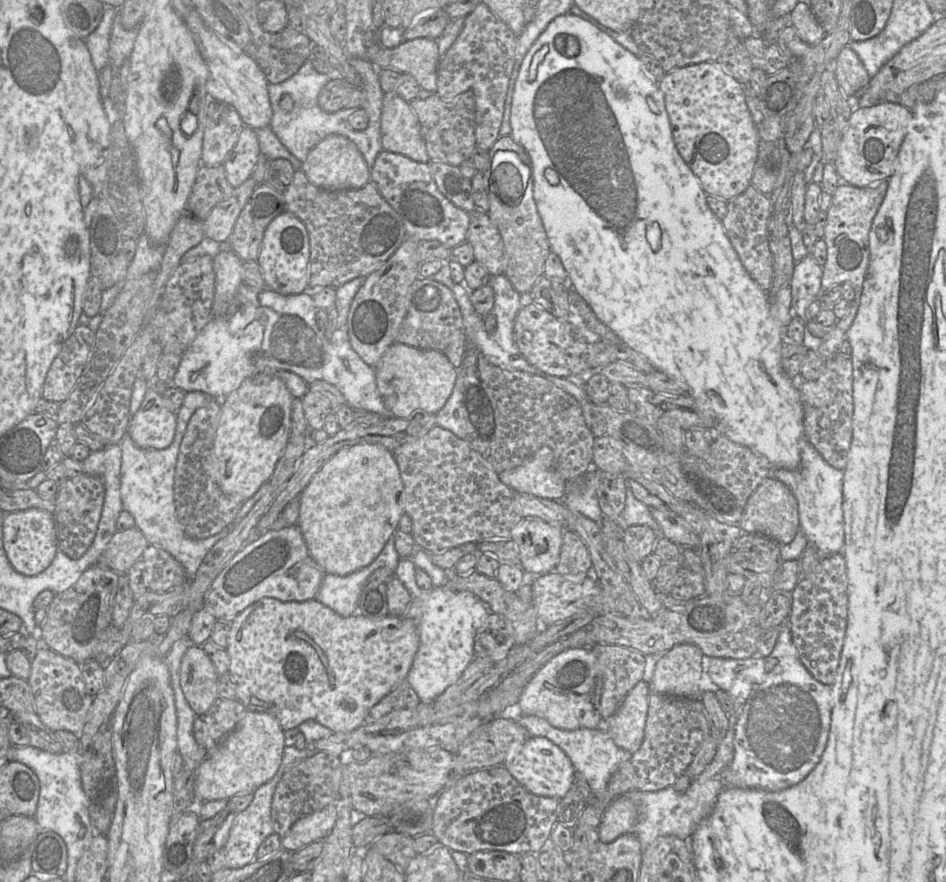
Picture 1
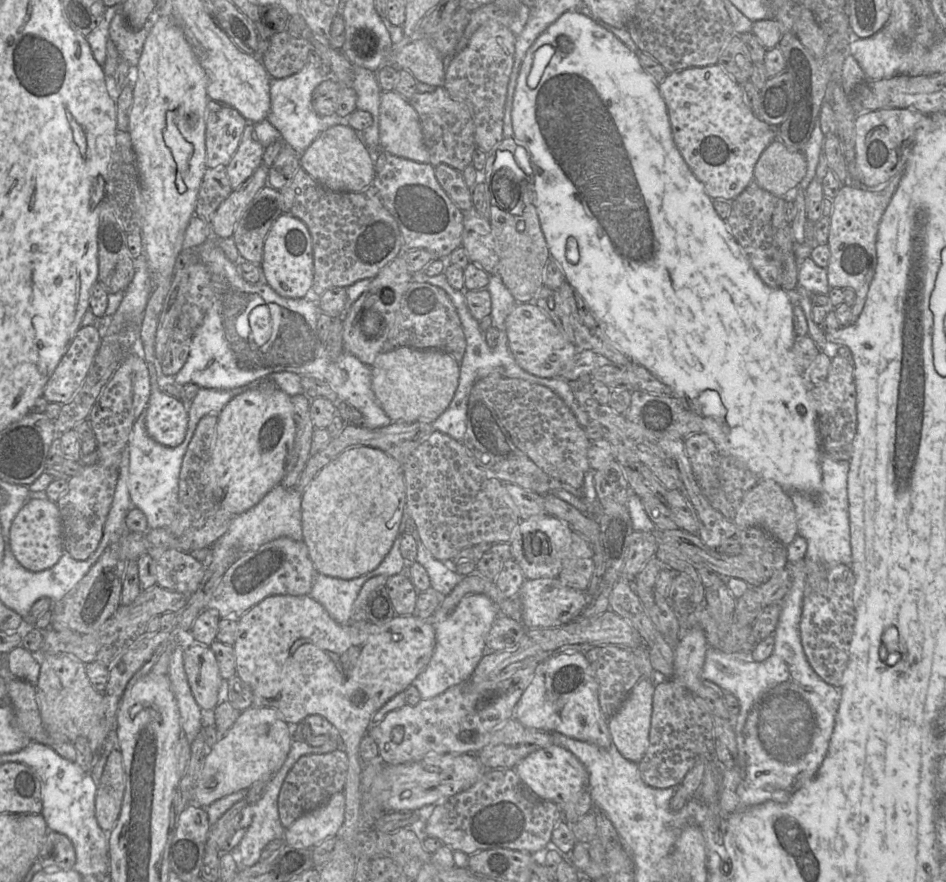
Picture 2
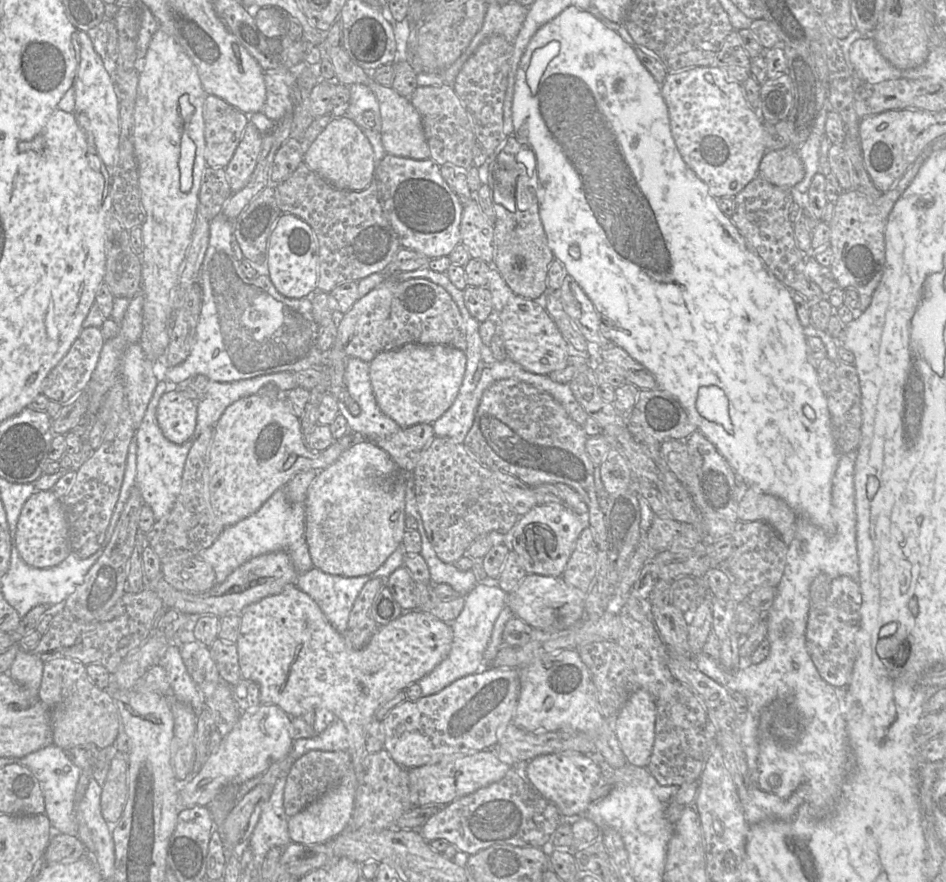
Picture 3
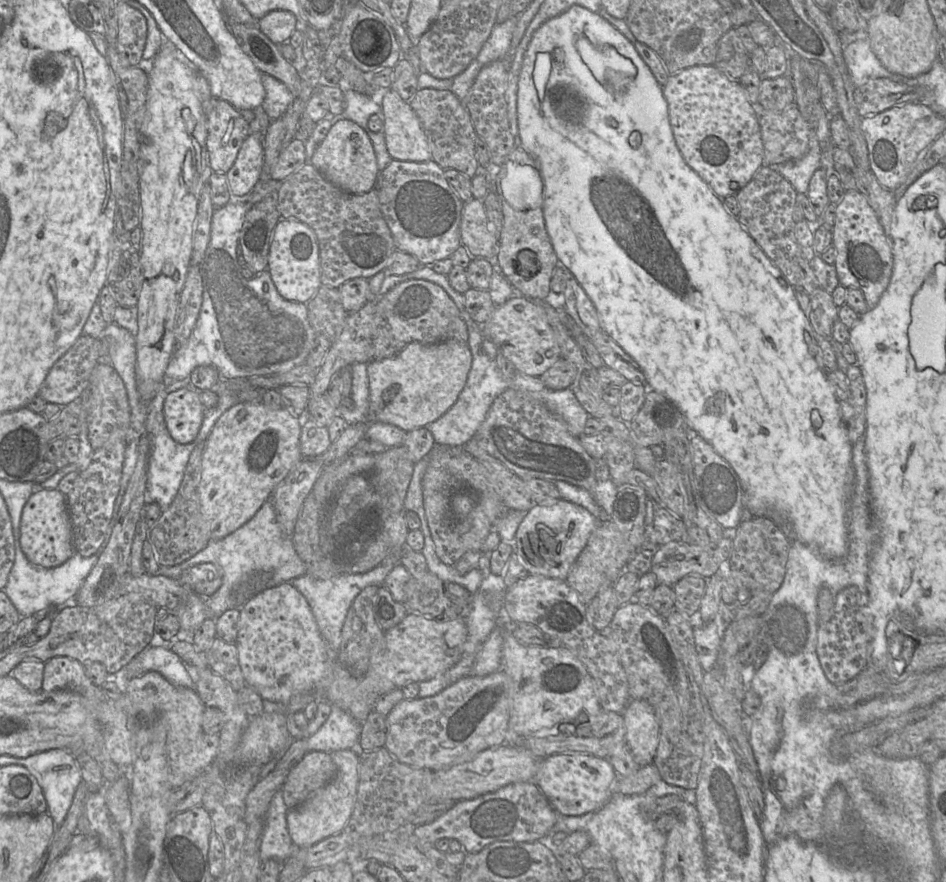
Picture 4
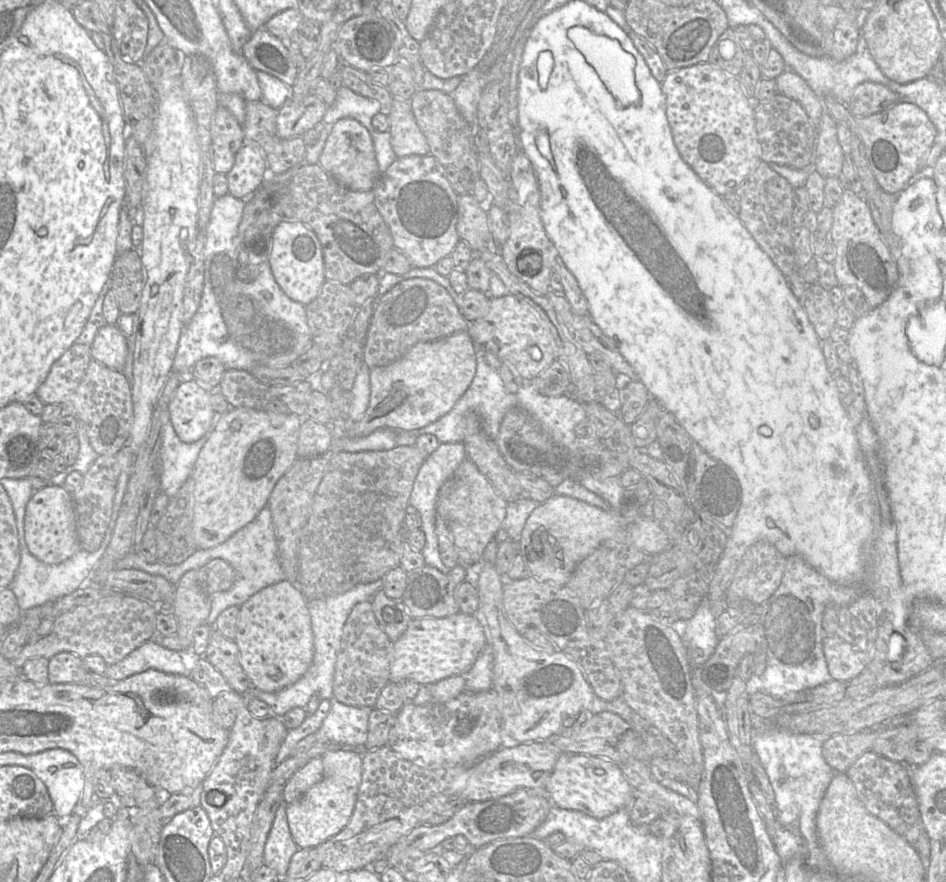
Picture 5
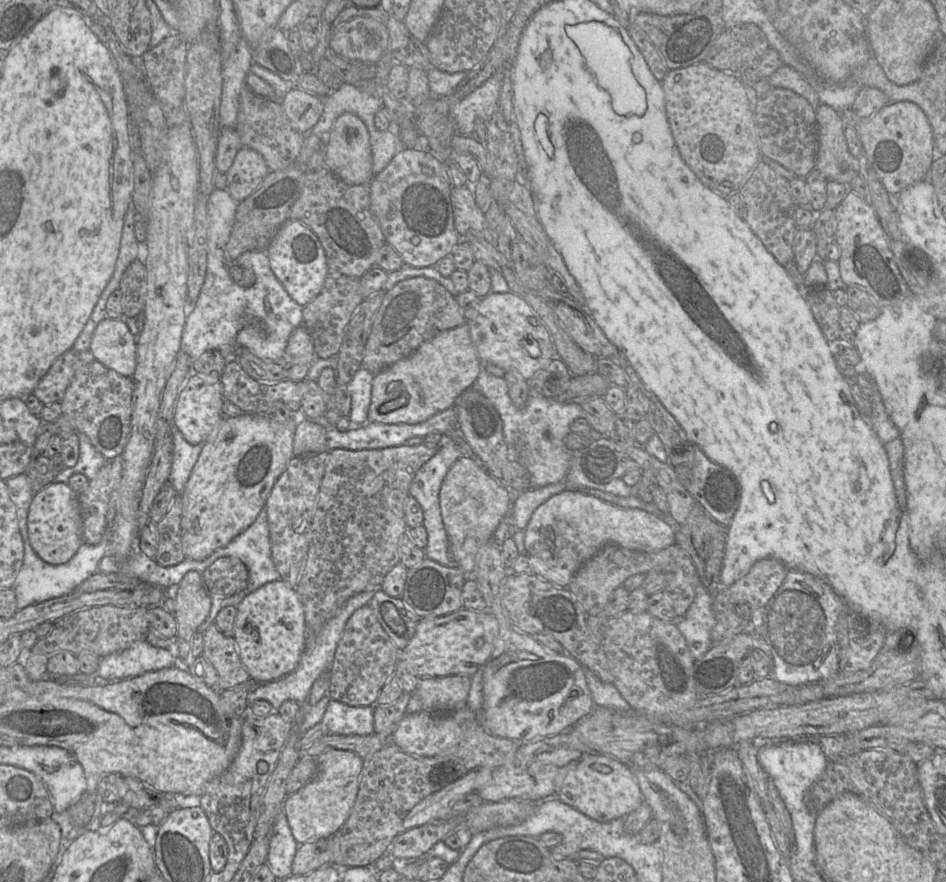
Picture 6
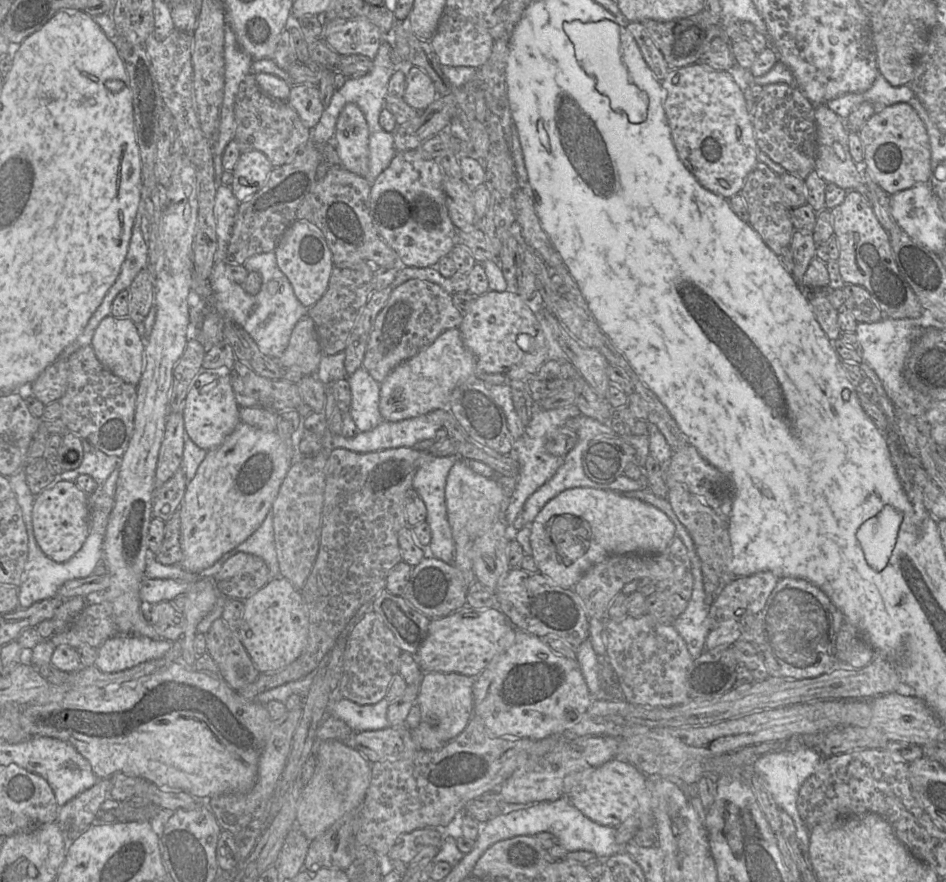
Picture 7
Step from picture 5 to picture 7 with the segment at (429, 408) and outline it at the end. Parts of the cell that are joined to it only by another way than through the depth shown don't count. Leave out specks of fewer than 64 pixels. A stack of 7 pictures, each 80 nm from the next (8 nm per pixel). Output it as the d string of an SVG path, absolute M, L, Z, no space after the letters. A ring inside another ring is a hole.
M459 328L445 330L432 344L398 364L380 383L379 412L385 421L396 422L437 409L445 409L449 405L452 391L475 375L477 375L475 358L465 346Z

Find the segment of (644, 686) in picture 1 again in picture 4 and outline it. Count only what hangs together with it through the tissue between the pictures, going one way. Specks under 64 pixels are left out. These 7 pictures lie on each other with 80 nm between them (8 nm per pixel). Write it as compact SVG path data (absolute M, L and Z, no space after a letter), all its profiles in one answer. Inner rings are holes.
M630 700L622 712L625 742L634 761L644 767L653 762L659 739L659 722L645 700Z

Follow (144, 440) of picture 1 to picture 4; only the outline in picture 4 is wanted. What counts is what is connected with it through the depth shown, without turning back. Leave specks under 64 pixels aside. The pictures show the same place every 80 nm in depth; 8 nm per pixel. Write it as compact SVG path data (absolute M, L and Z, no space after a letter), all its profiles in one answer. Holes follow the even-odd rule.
M188 388L172 391L164 400L163 414L167 429L180 444L188 444L196 439L205 412L199 395Z

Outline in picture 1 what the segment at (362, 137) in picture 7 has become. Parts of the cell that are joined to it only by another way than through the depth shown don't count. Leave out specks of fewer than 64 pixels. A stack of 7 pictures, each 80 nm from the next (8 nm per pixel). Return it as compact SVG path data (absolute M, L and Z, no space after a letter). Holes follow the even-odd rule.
M338 134L328 135L310 150L302 162L302 171L315 186L324 190L360 189L371 181L371 169L357 146Z

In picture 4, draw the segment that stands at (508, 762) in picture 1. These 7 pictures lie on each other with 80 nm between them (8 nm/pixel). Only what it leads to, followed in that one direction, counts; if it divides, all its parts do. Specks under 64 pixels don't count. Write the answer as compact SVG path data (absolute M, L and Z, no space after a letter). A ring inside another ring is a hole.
M565 752L539 760L534 782L552 804L557 814L580 816L603 807L612 797L611 785L617 773L608 760L590 754Z

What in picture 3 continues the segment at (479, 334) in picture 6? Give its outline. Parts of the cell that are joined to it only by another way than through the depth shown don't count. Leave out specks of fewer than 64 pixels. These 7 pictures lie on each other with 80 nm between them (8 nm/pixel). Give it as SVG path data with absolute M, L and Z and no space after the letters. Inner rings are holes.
M514 295L503 310L495 314L495 321L497 334L503 340L508 358L528 372L549 375L569 357L569 345L541 301Z

